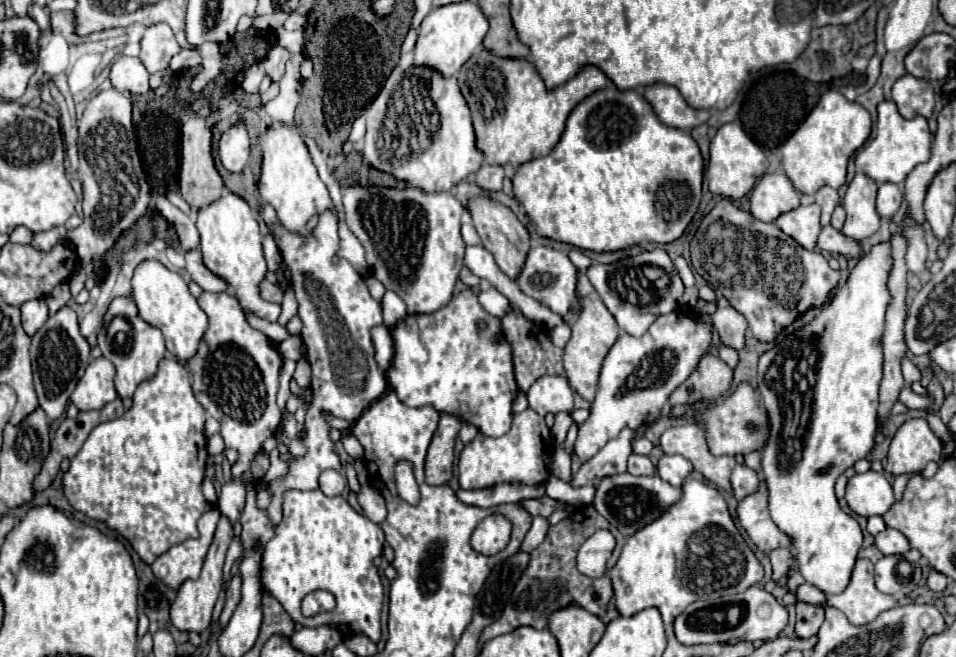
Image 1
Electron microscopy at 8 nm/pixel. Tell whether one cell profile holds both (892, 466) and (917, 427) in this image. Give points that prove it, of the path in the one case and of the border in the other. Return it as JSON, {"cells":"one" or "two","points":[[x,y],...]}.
{"cells":"one","points":[[904,460]]}

